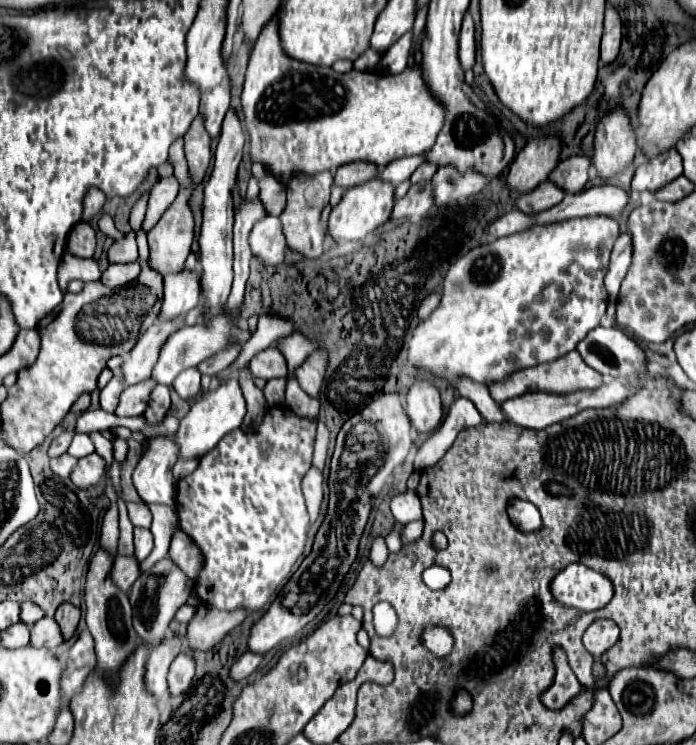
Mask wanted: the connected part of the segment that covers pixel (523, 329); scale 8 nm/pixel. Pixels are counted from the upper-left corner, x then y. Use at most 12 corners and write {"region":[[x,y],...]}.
{"region":[[620,224],[472,248],[408,360],[452,384],[552,362],[608,306]]}

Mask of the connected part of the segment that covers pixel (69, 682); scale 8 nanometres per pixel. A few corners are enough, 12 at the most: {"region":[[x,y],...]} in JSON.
{"region":[[84,630],[62,672],[62,702],[82,690],[96,666],[94,640]]}

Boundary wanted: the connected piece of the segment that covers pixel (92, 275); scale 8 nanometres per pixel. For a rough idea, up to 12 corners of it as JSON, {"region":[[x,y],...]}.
{"region":[[64,253],[58,283],[67,292],[72,280],[98,281],[100,270],[92,258]]}

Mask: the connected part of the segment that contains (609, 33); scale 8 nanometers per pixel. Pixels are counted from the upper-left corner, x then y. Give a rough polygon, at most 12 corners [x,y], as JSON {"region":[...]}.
{"region":[[608,4],[600,64],[610,64],[620,50],[622,22]]}

